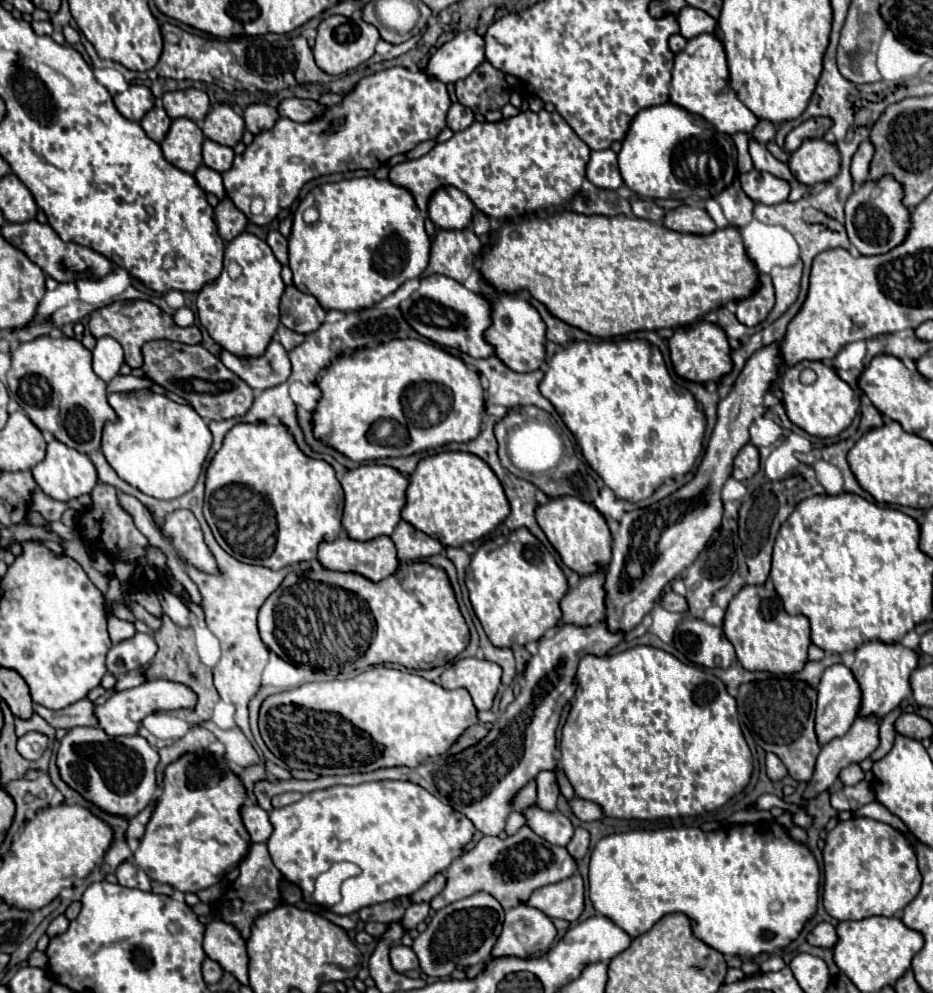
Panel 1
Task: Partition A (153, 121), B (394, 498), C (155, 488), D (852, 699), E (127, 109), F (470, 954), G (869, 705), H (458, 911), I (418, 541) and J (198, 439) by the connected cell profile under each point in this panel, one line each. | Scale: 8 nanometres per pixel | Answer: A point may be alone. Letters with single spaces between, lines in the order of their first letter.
A
B
C J
D
E
F H
G
I

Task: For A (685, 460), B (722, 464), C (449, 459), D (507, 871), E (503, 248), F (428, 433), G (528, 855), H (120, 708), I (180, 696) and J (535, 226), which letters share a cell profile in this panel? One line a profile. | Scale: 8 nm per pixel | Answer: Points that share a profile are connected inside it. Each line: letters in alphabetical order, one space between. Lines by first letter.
A
B
C
D G
E J
F
H I

